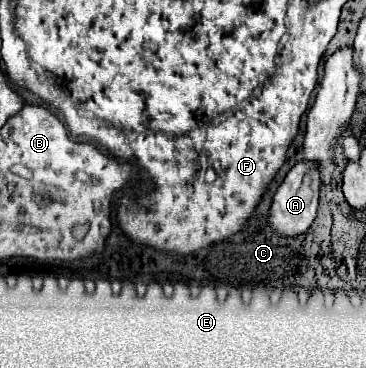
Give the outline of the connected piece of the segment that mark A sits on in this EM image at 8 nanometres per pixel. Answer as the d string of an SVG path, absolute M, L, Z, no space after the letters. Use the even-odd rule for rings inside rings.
M300 160L298 164L294 164L290 168L290 172L286 174L286 178L282 180L278 192L274 194L274 202L272 202L270 218L268 218L270 226L280 236L286 236L286 238L292 238L292 236L298 236L298 234L306 232L310 228L310 224L314 222L314 218L316 218L320 186L322 186L322 180L320 180L318 164L308 162L308 160Z

